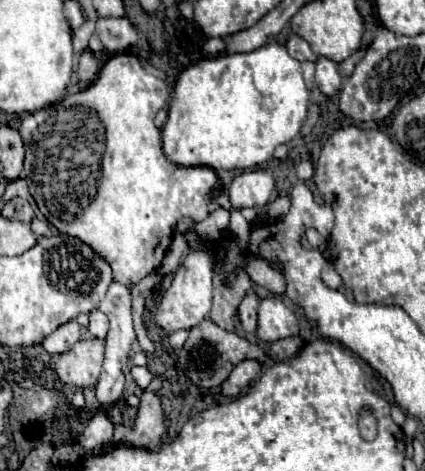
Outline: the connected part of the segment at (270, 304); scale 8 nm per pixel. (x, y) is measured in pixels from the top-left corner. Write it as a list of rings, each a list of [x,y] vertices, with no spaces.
[[[264,296],[258,306],[258,338],[264,342],[274,342],[280,338],[298,334],[296,314],[282,302],[280,296]]]

